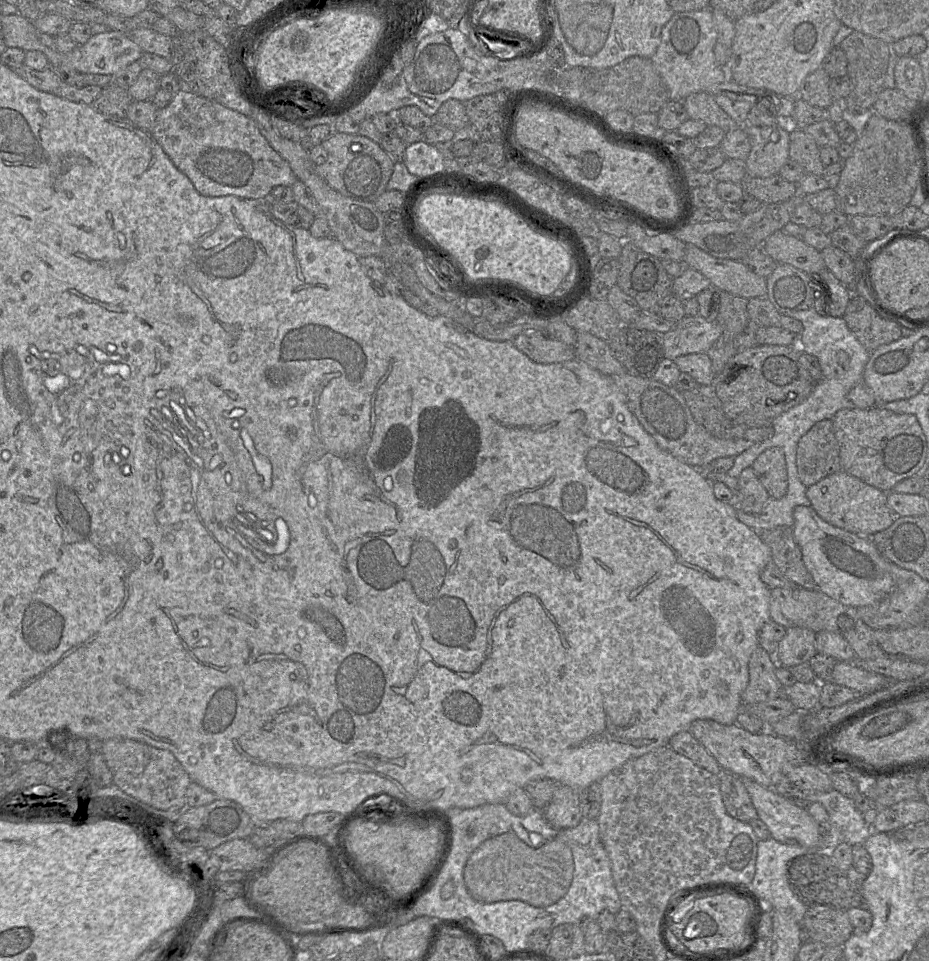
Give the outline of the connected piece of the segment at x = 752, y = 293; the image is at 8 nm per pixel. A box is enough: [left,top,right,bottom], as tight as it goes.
[684,244,766,299]

